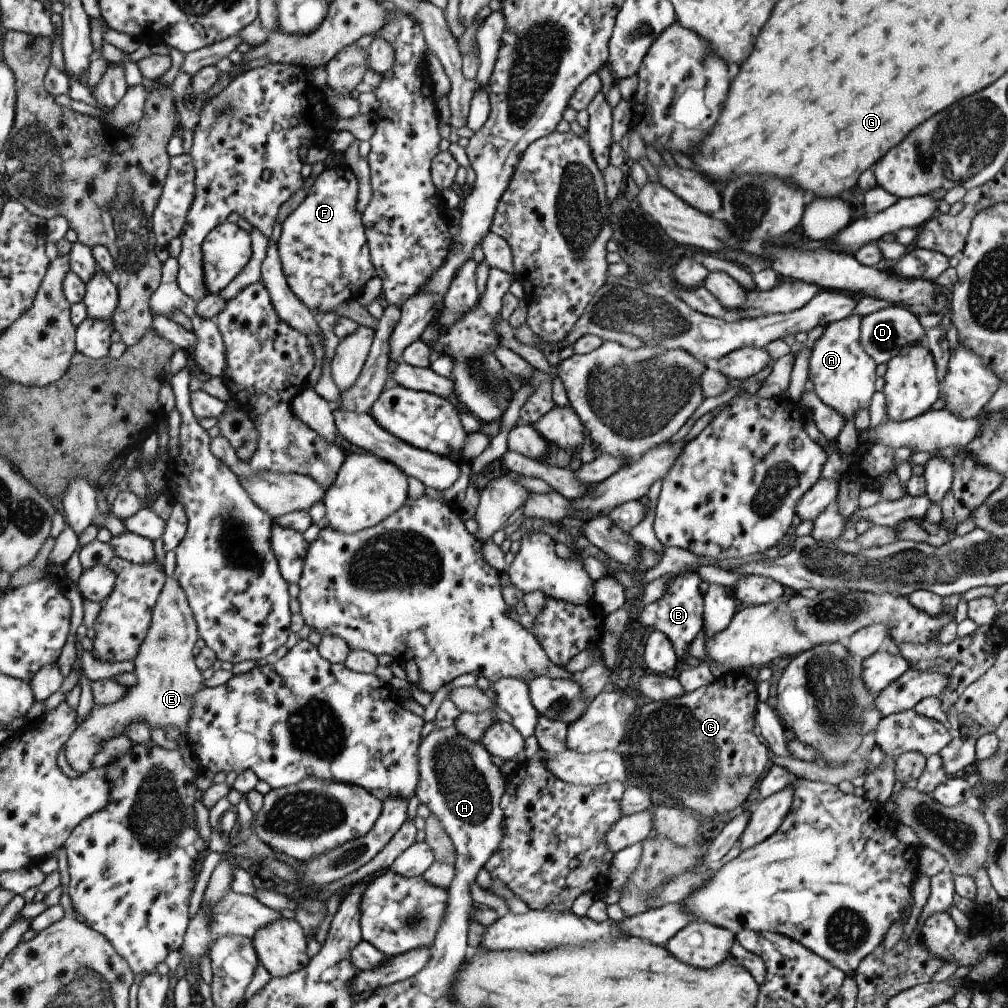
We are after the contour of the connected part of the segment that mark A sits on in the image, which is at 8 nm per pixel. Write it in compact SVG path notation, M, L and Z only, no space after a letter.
M851 314L824 325L808 354L808 378L813 383L812 392L825 406L841 415L843 424L846 420L853 420L859 410L868 408L874 393L876 364L859 344L860 320L859 315Z

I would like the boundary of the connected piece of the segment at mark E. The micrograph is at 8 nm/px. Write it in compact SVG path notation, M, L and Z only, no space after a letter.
M175 574L172 577L166 577L166 583L158 598L158 603L154 608L154 622L151 625L147 638L143 641L141 650L135 658L135 670L138 680L137 684L129 688L129 692L119 702L112 705L93 706L89 716L78 726L73 736L66 742L64 754L68 764L78 774L84 775L91 770L93 766L93 756L102 748L99 744L107 738L113 738L124 734L127 724L135 720L145 719L149 729L154 726L162 728L179 727L182 730L183 738L187 742L188 728L194 712L194 696L203 688L203 672L198 667L195 646L199 642L198 621L194 615L194 609L191 608L189 597L179 582Z

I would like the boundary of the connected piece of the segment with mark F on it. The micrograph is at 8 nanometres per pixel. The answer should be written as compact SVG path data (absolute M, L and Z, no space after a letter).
M344 164L324 167L305 198L280 224L276 247L291 292L311 311L325 313L346 300L357 301L364 284L375 276L357 211L357 179Z

